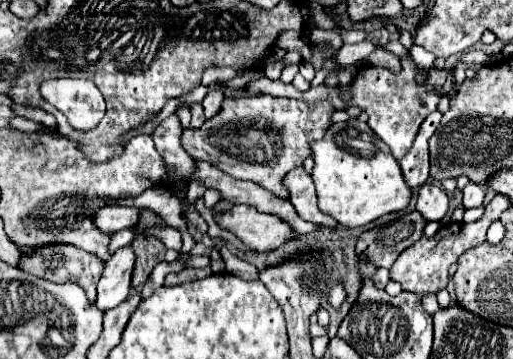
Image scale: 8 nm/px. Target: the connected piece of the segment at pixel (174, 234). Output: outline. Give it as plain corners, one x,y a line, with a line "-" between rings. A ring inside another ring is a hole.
165,227
165,229
159,229
159,231
155,231
155,233
157,233
157,237
161,237
161,241
165,243
167,249
175,249
175,251
181,249
183,239
181,239
181,231
179,231
179,229

